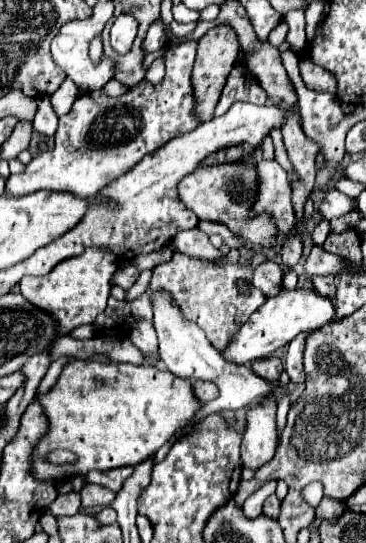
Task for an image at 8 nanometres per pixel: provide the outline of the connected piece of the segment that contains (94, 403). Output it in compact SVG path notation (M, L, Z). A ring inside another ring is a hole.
M81 360L69 362L49 394L39 396L39 402L49 418L49 434L33 452L33 474L53 478L55 482L79 472L87 474L91 470L137 466L149 460L161 446L177 436L193 434L197 428L193 418L203 406L193 392L191 380L179 378L169 370ZM57 448L71 450L77 460L73 464L47 462L47 454Z

